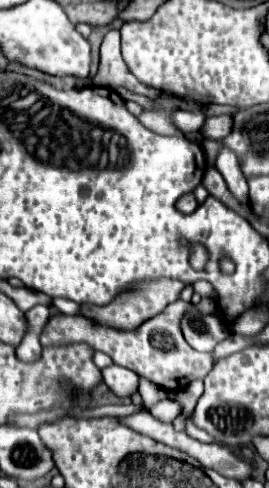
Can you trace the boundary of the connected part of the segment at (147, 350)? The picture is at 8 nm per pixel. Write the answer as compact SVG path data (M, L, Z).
M204 297L196 305L184 302L184 300L176 300L170 306L166 306L164 312L146 320L140 328L136 328L132 332L122 332L122 330L94 324L88 318L84 320L84 316L80 316L80 314L76 314L76 316L56 314L48 320L48 324L40 336L40 342L42 342L42 346L86 342L92 348L108 354L114 360L114 364L124 366L128 370L134 370L138 376L154 382L156 386L168 390L168 392L176 392L192 380L206 378L206 374L212 368L212 354L196 352L194 348L190 348L180 332L180 318L184 316L184 312L192 308L204 314Z

